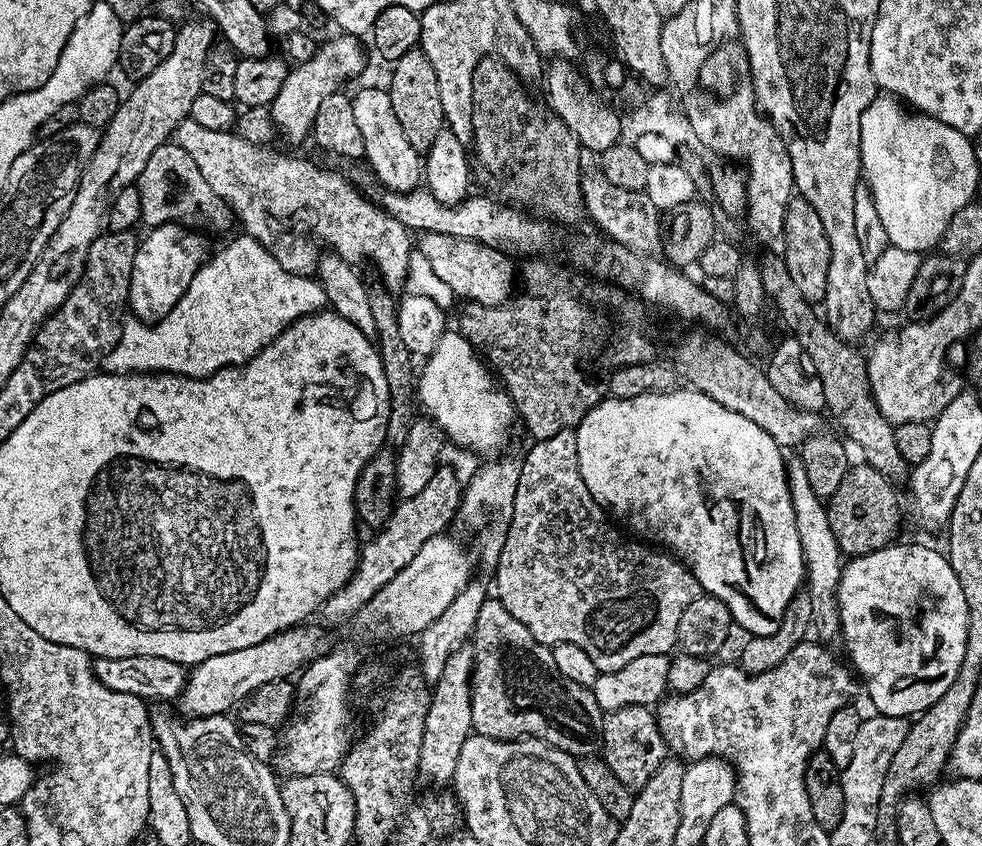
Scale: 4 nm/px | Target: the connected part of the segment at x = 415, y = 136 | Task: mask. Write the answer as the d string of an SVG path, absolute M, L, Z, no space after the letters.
M414 47L402 58L391 65L392 81L386 84L390 94L390 102L394 105L394 115L402 125L402 134L410 141L410 146L421 154L427 154L430 146L434 146L434 138L445 131L444 115L442 114L442 97L438 91L438 74L434 74L434 66L430 66L430 58Z

